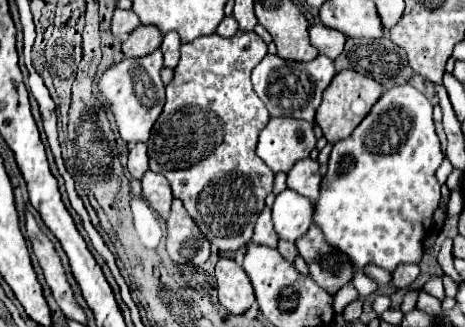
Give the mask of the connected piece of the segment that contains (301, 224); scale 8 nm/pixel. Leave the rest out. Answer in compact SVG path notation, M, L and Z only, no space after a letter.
M292 189L276 195L272 207L272 221L280 239L296 241L314 223L314 201L298 195Z

